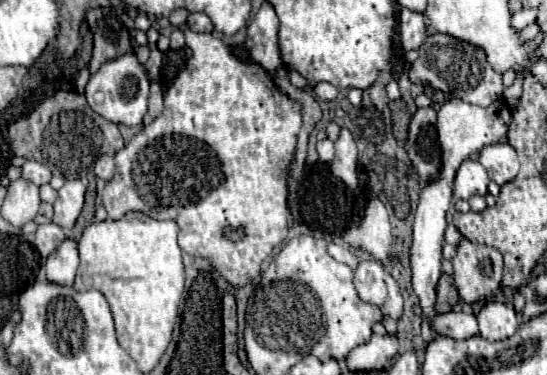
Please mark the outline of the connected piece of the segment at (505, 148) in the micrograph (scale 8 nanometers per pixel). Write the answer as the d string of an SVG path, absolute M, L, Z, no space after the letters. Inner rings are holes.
M510 144L486 146L480 152L480 164L488 170L490 180L494 180L498 186L504 186L506 182L514 180L520 170L516 150Z

